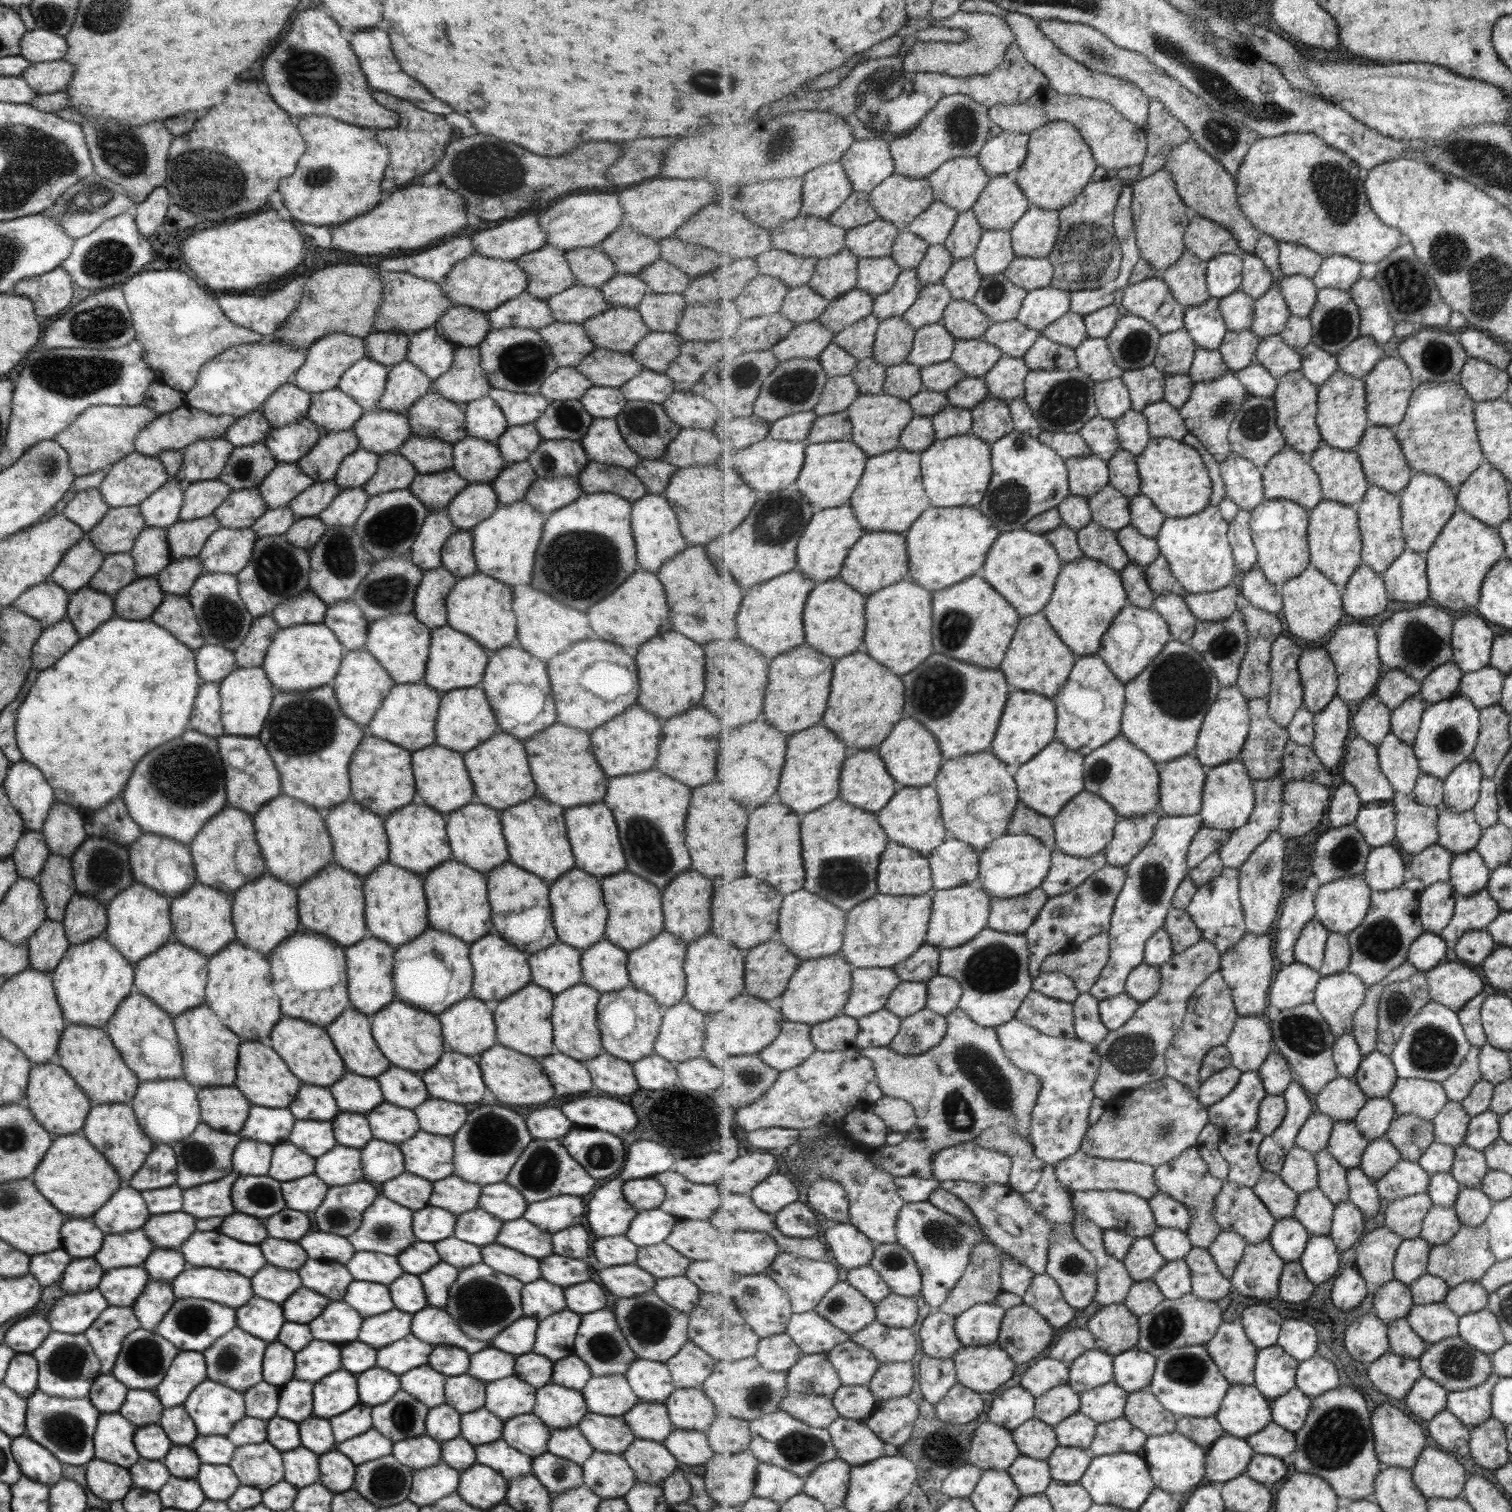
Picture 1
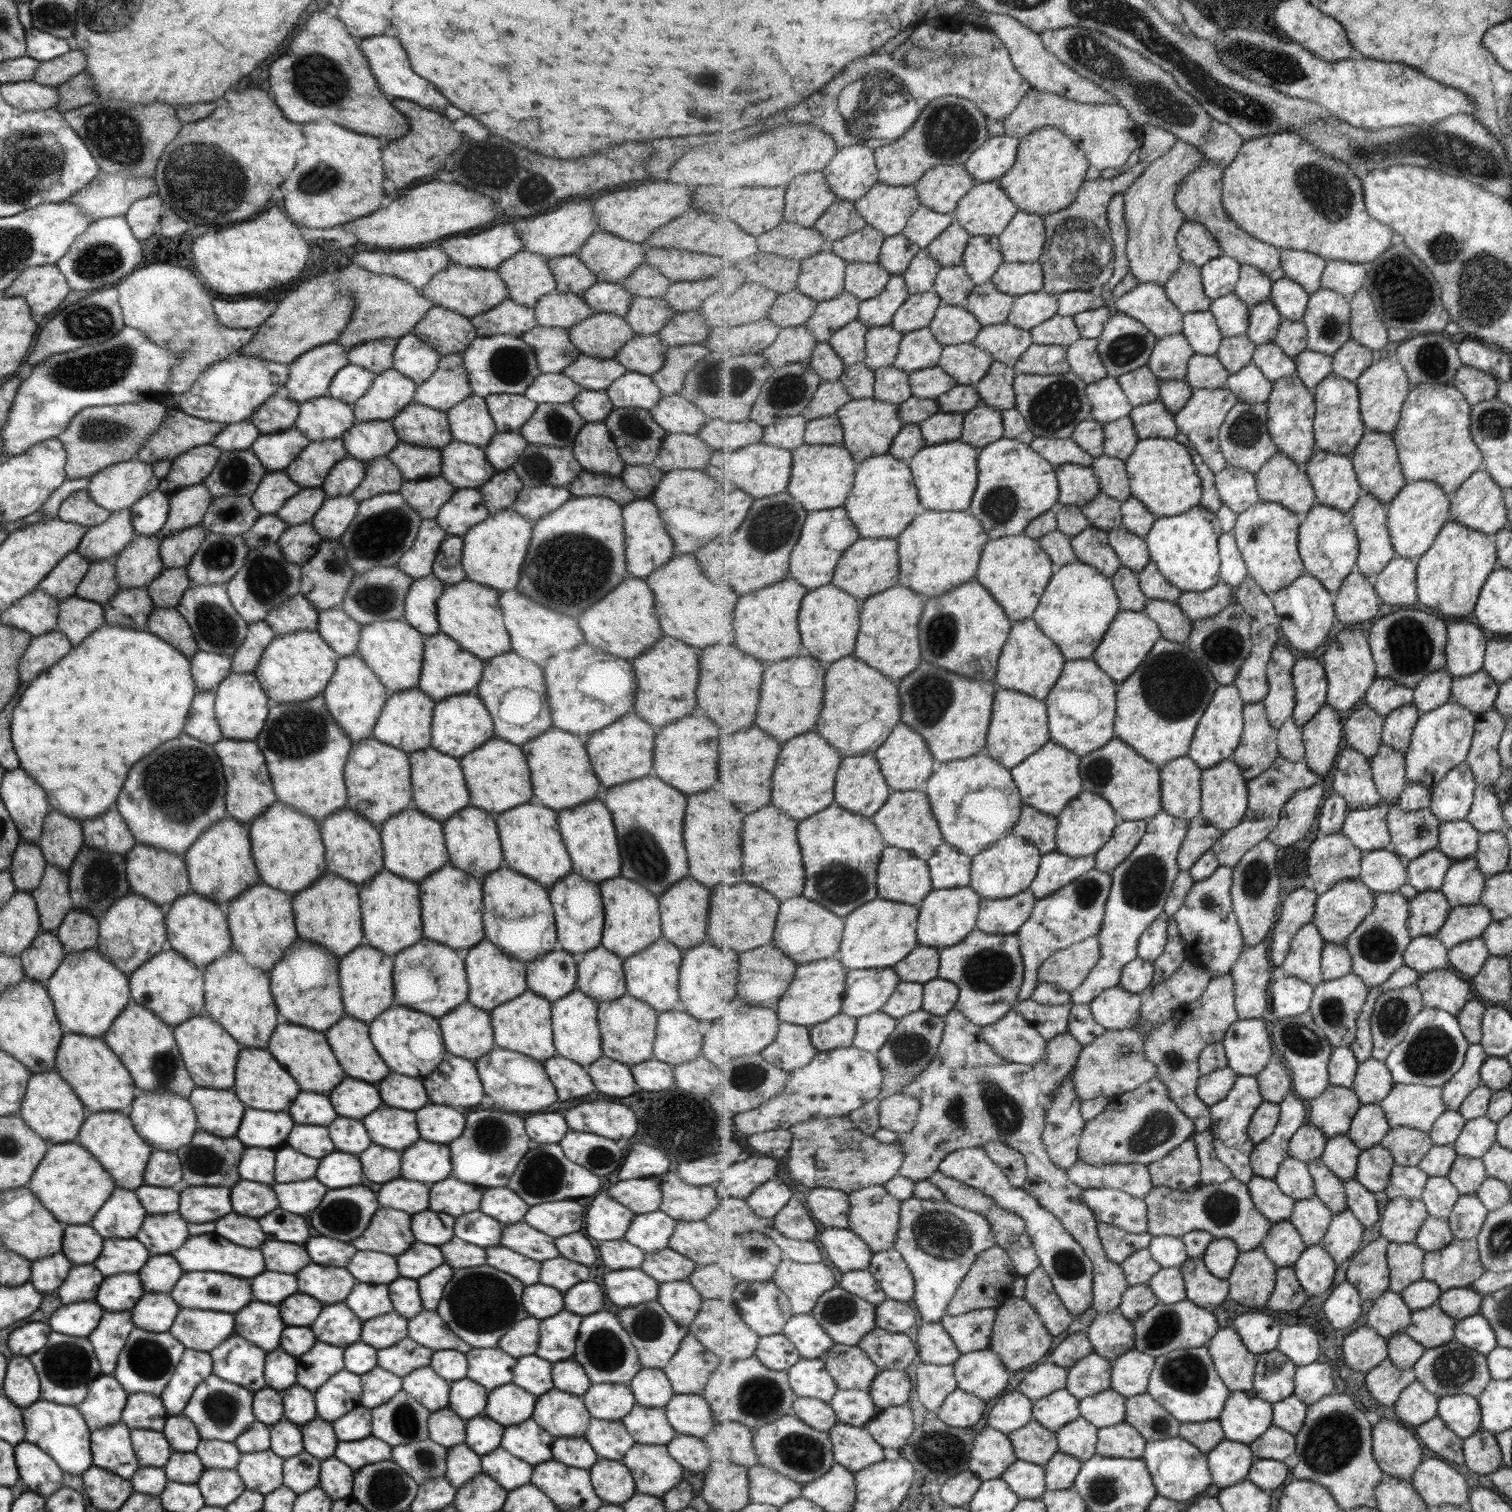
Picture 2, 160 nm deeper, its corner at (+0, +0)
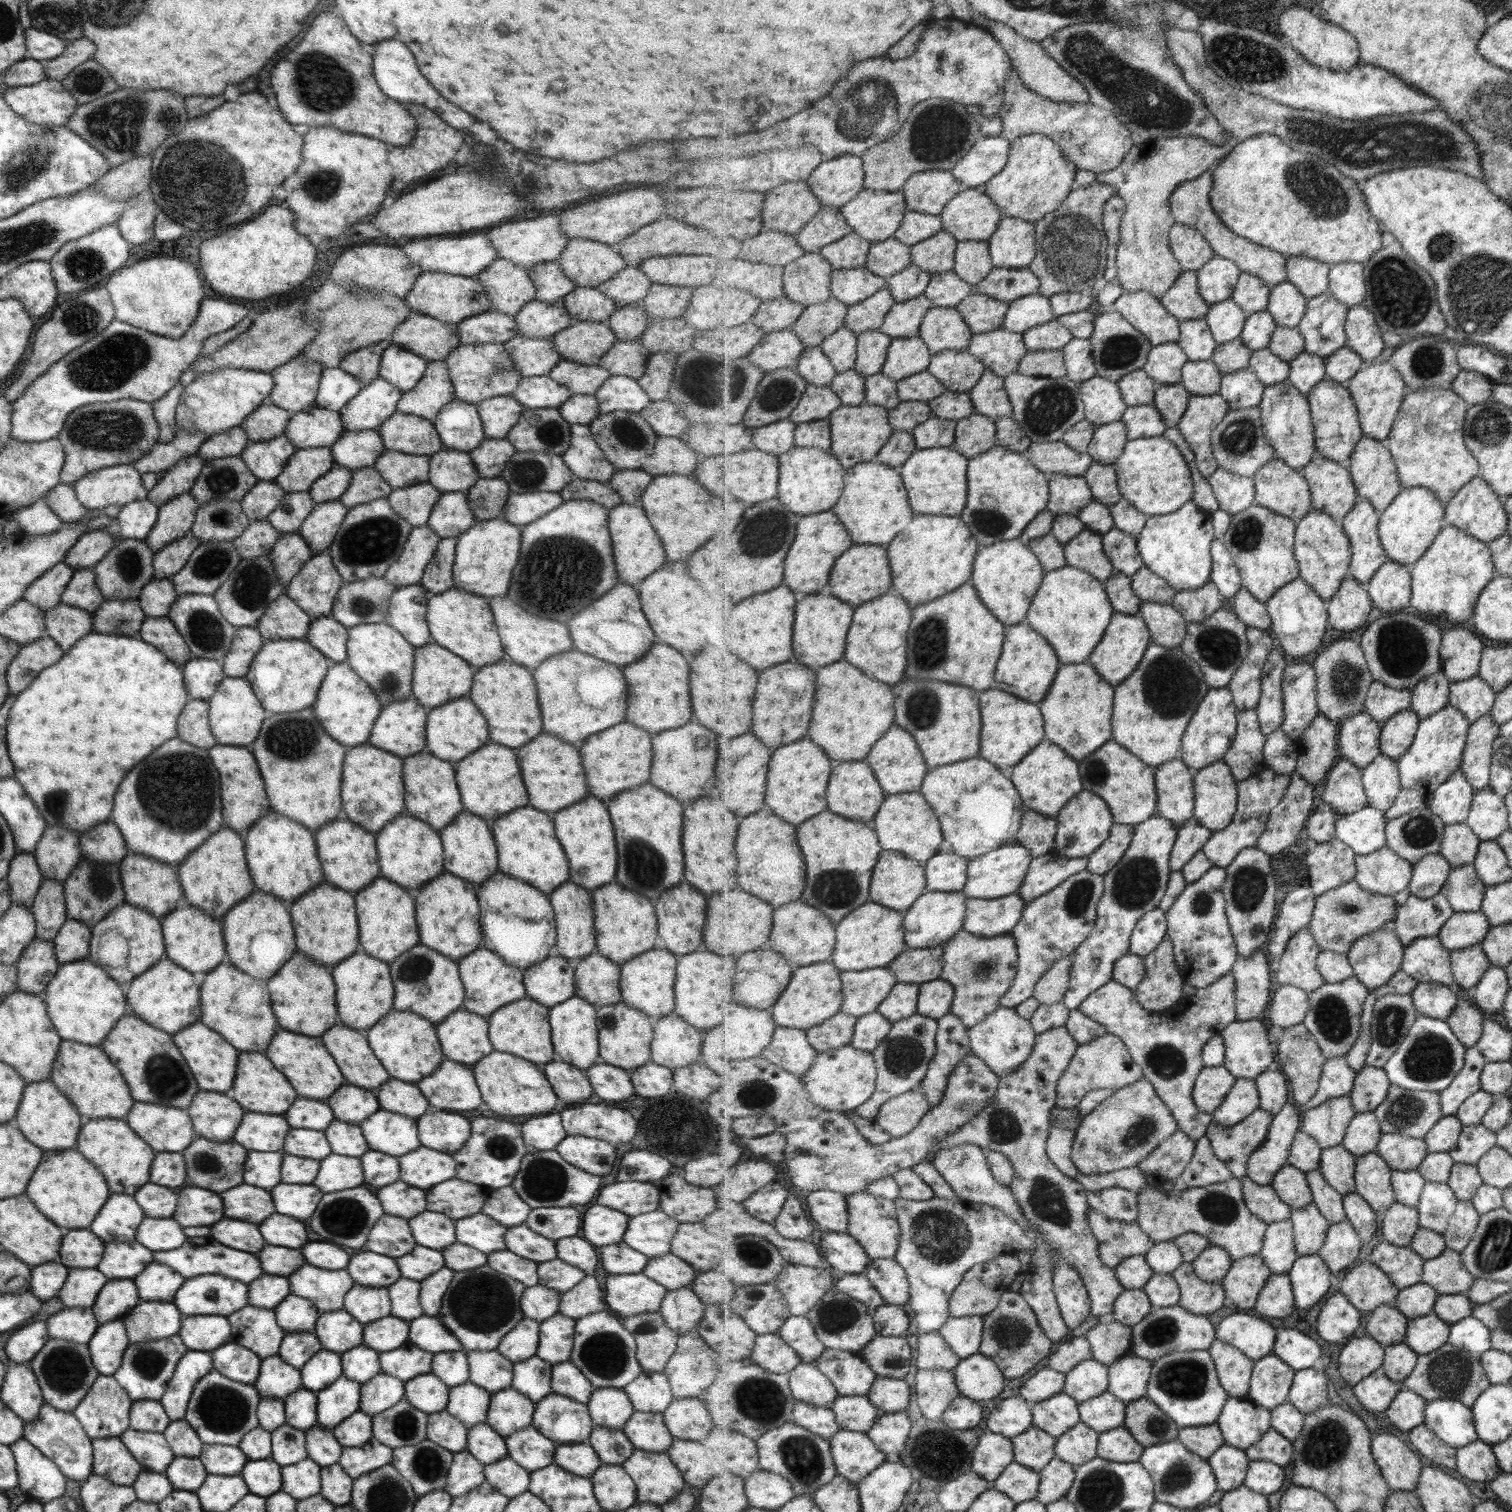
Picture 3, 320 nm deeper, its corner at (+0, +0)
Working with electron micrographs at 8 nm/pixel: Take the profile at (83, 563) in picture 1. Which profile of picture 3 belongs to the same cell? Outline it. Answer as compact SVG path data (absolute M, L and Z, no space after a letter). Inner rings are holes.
M58 562L27 586L22 600L43 612L54 608L59 604L59 598L67 582L71 580L71 574L73 570L64 562Z

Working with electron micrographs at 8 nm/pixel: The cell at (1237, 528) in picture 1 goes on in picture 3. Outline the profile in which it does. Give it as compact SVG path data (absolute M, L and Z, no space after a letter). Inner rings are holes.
M1215 538L1212 542L1212 557L1214 569L1211 581L1217 585L1223 597L1232 601L1245 586L1241 569L1235 564L1233 555L1221 539Z

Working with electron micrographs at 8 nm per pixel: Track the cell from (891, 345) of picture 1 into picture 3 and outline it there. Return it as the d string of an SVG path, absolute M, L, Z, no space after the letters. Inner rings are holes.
M880 329L858 335L858 360L854 369L865 378L880 374L893 341L891 335Z

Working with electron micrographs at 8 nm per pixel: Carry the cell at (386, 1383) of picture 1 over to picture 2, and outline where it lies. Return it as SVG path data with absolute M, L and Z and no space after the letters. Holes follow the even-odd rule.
M375 1367L360 1376L360 1401L363 1408L372 1409L386 1403L401 1390L402 1378Z

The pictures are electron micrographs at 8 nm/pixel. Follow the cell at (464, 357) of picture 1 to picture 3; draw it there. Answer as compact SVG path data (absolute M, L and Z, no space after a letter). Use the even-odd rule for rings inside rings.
M428 361L419 382L411 390L401 393L395 410L432 421L439 409L452 400L444 361Z

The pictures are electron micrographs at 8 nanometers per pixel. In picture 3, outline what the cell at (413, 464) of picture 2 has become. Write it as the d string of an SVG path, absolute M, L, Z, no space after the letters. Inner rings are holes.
M385 450L374 462L374 469L392 488L403 488L427 480L429 456L415 456Z

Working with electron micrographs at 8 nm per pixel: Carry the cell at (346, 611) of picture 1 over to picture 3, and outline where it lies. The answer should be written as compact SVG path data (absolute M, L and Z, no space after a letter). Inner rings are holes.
M320 616L309 623L306 637L303 639L318 650L331 663L343 663L346 660L347 633L332 616Z

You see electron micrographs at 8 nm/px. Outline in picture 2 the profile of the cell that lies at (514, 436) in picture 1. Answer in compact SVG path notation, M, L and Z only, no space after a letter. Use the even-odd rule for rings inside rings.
M505 432L493 435L482 449L488 465L498 472L509 469L526 446L518 432Z

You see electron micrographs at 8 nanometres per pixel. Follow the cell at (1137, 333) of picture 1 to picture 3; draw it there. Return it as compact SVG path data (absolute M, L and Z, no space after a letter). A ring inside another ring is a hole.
M1100 311L1095 319L1095 330L1090 341L1093 345L1097 376L1119 383L1127 374L1143 369L1153 348L1151 341L1135 328L1119 311Z

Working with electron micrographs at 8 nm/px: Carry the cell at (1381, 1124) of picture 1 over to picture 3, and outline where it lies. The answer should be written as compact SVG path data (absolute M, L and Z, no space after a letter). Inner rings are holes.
M1374 1111L1360 1112L1351 1122L1342 1145L1355 1157L1361 1157L1377 1150L1383 1136L1382 1124L1379 1123L1377 1114Z

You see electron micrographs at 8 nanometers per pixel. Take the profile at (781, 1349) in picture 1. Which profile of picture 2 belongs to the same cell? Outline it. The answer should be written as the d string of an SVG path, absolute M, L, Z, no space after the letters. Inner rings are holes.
M785 1334L760 1337L756 1357L765 1366L783 1371L788 1371L802 1359L794 1342Z

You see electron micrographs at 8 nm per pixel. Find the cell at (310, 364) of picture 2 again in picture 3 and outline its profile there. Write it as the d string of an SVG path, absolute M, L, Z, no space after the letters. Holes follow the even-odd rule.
M295 356L270 371L273 379L268 401L285 412L305 410L314 404L322 366Z

